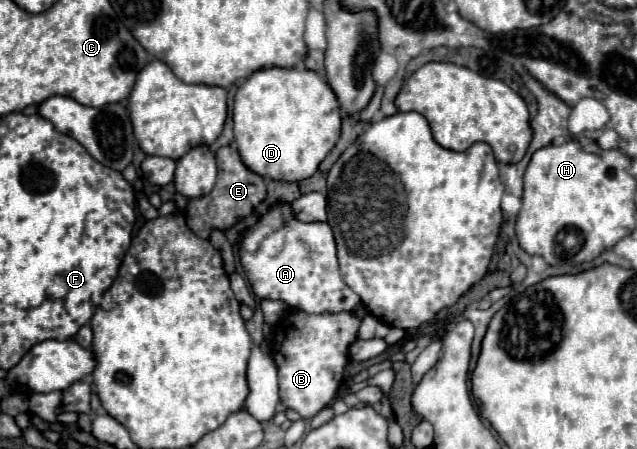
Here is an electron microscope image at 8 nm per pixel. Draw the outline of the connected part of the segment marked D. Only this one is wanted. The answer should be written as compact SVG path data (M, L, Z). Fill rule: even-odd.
M270 67L252 73L236 91L234 97L234 139L238 145L238 153L254 173L262 177L270 177L276 181L302 181L316 173L318 165L324 157L334 149L340 137L340 105L330 85L318 77L314 71L294 67Z

